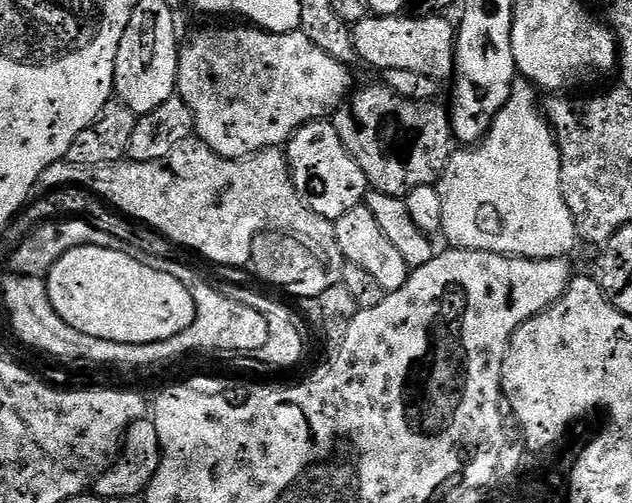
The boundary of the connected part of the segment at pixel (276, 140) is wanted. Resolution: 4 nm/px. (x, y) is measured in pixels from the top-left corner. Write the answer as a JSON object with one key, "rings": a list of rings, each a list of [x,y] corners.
{"rings":[[[240,26],[244,27],[212,27],[209,31],[200,31],[197,35],[190,36],[188,43],[186,39],[186,42],[180,48],[178,77],[176,78],[178,98],[186,101],[186,105],[190,105],[190,111],[194,113],[195,138],[201,139],[203,143],[210,145],[210,149],[214,149],[214,153],[218,153],[227,159],[245,159],[271,147],[283,148],[300,127],[304,127],[308,123],[319,123],[335,116],[336,112],[345,106],[346,100],[353,90],[352,75],[348,72],[349,68],[345,64],[339,63],[330,53],[318,49],[318,45],[314,45],[314,41],[310,41],[310,37],[306,37],[303,31],[269,33],[263,31],[261,27]]]}

